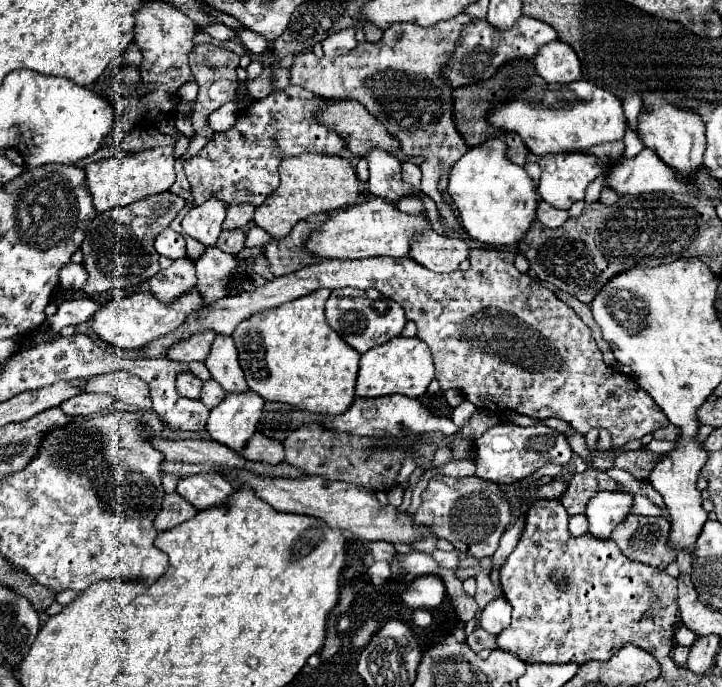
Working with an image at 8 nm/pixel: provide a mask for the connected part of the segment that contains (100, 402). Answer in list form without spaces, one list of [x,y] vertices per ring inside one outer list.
[[[80,393],[72,399],[66,399],[66,403],[60,405],[60,409],[68,417],[78,417],[78,415],[92,415],[98,411],[106,411],[116,403],[116,399],[108,393]]]

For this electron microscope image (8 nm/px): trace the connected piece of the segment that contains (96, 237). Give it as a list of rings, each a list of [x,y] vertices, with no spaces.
[[[164,191],[162,195],[152,195],[150,199],[130,203],[130,207],[118,207],[114,211],[96,215],[88,225],[80,247],[84,253],[84,267],[90,275],[84,291],[88,295],[96,295],[116,287],[140,285],[152,279],[160,271],[160,255],[154,251],[154,239],[174,221],[184,205],[186,201],[182,197],[172,191]]]

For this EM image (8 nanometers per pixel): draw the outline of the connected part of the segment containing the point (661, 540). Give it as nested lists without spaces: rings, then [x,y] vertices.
[[[634,515],[614,529],[612,541],[628,559],[660,567],[676,559],[676,553],[668,547],[668,535],[670,523],[664,517]]]

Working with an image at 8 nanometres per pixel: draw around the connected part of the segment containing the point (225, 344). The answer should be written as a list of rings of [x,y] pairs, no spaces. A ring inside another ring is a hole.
[[[216,335],[210,355],[206,357],[206,367],[214,381],[218,381],[226,391],[246,391],[246,381],[238,365],[238,351],[230,335]]]

